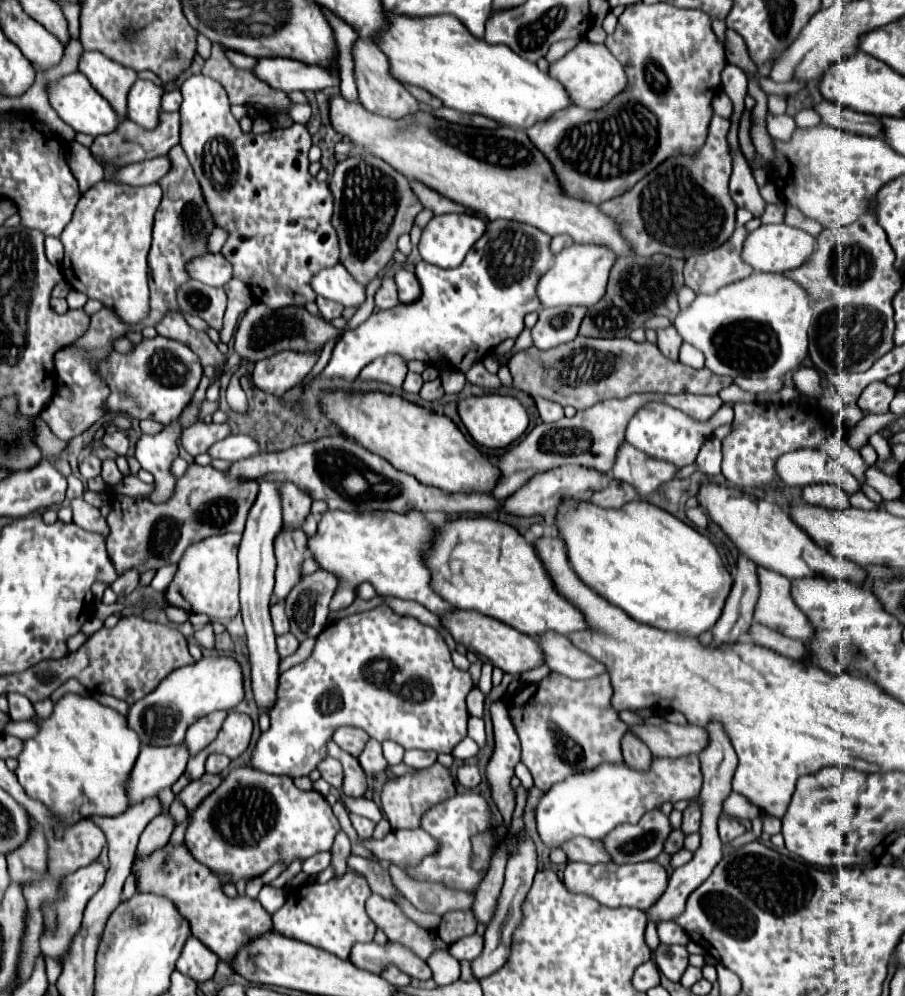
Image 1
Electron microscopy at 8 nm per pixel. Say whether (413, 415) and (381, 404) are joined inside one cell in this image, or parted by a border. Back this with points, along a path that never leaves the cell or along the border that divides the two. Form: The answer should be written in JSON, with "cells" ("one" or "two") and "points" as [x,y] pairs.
{"cells":"one","points":[[396,412]]}

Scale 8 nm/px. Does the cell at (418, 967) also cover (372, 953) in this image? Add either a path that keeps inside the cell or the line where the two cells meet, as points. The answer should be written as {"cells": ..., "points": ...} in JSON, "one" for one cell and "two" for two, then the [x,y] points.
{"cells":"one","points":[[395,956]]}

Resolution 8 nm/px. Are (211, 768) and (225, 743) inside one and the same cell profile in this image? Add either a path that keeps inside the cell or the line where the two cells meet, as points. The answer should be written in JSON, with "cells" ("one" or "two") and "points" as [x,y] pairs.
{"cells":"two","points":[[205,756],[213,753],[225,754],[226,756],[228,756],[228,758],[231,758],[231,761],[233,763]]}

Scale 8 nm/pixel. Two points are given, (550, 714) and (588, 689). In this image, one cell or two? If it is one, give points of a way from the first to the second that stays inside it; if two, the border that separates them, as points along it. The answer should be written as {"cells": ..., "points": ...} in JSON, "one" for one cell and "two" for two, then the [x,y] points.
{"cells":"one","points":[[563,715]]}

